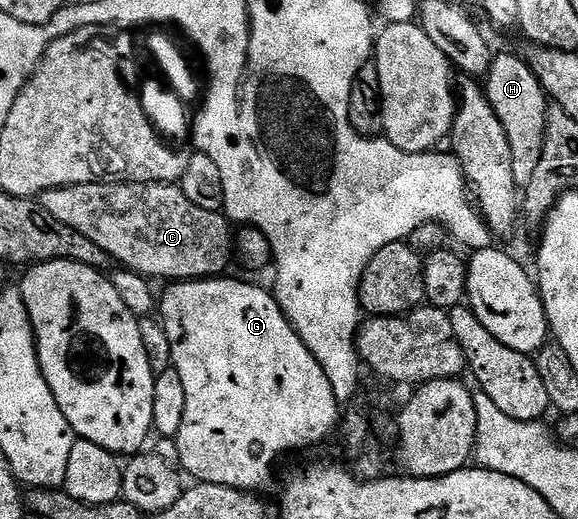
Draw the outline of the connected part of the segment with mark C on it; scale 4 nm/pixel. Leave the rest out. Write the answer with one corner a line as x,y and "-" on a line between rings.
95,183
92,185
69,185
68,187
44,191
40,194
40,200
44,211
48,211
48,215
56,215
56,219
60,219
60,223
68,223
68,227
72,227
72,231
80,231
80,235
92,239
92,243
96,243
96,247
100,247
110,256
111,262
117,263
121,268
131,269
133,273
138,273
140,276
147,279
163,277
166,283
192,281
204,277
216,277
225,274
227,270
229,270
226,268
230,265
230,257
232,261
231,222
227,220
222,213
204,211
204,207
196,207
196,203
191,203
188,199
188,195
184,195
184,191
177,184
157,185
156,183
148,183
147,185
107,185
105,183

